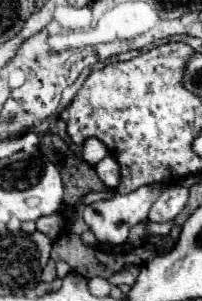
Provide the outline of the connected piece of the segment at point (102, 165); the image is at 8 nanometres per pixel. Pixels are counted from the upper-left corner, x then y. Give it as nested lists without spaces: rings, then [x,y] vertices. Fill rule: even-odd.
[[[104,157],[96,167],[96,173],[100,177],[100,181],[109,188],[116,188],[120,183],[120,167],[115,157]]]

